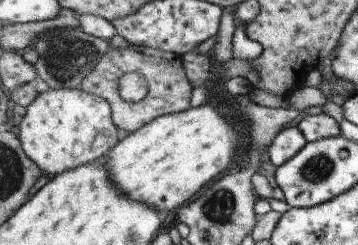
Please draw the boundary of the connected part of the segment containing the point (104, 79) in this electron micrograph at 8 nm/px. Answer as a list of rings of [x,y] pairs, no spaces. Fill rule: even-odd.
[[[134,45],[110,48],[106,51],[94,69],[81,81],[80,89],[105,99],[111,109],[112,123],[118,129],[130,132],[157,117],[186,110],[189,107],[189,97],[193,91],[193,87],[186,79],[181,56]],[[126,72],[138,72],[146,80],[147,94],[139,102],[124,101],[118,93],[117,79]]]

